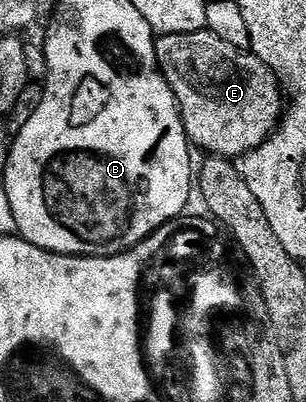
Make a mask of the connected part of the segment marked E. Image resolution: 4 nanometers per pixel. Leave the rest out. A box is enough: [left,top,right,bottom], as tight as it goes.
[156,29,286,161]

